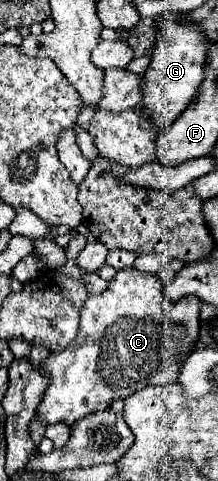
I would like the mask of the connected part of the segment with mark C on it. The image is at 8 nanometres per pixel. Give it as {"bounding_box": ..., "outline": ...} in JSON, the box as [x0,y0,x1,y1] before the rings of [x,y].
{"bounding_box":[38,267,202,425],"outline":[[[126,267],[126,269],[120,269],[112,281],[108,281],[108,289],[102,291],[102,293],[94,293],[86,299],[84,307],[80,309],[80,329],[78,329],[78,335],[76,339],[62,351],[54,351],[50,353],[44,363],[42,363],[42,369],[50,375],[50,385],[38,405],[38,415],[40,415],[40,421],[44,423],[58,423],[58,421],[64,421],[68,425],[72,425],[74,421],[82,419],[84,415],[88,413],[94,413],[94,411],[102,411],[108,407],[110,401],[114,399],[126,399],[130,393],[138,391],[138,389],[144,389],[146,385],[164,385],[164,383],[170,383],[178,377],[186,357],[196,349],[196,341],[198,341],[198,333],[200,333],[200,307],[202,307],[202,301],[194,295],[188,295],[188,297],[182,297],[178,303],[174,305],[168,305],[166,299],[164,299],[164,281],[160,279],[158,273],[144,273],[144,271],[138,271],[136,267]]]}

